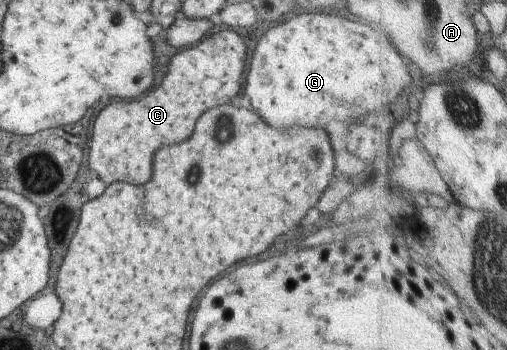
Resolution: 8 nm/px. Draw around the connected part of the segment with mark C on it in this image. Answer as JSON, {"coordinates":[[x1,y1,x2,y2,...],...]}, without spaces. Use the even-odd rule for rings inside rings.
{"coordinates":[[218,30,195,45,176,50,156,88,138,100,110,102,98,112,90,130,88,166,104,184,128,182,144,184,150,176,152,154,160,146,188,138,196,118,218,104,230,102,240,90,246,64,246,47,232,30]]}

